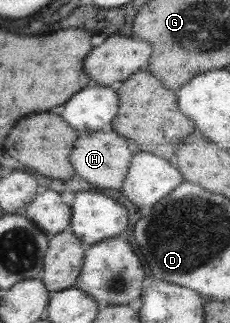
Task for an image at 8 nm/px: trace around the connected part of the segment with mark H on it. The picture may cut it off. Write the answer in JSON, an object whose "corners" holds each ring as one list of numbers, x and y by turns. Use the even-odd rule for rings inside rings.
{"corners":[[93,131,87,133,85,137,79,137,73,141,73,149,69,151,69,162,76,173,83,181,97,185,97,187,107,187,107,189,120,189,121,181,125,179,129,159,131,159,131,143,113,131]]}

